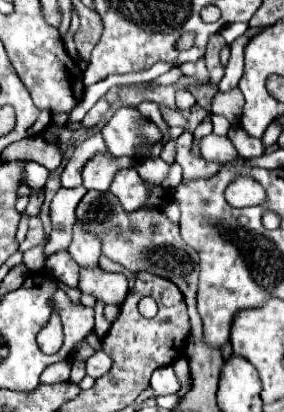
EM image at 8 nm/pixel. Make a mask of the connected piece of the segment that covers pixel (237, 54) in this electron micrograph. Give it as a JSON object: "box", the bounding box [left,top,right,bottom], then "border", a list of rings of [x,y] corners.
{"box":[220,28,264,90],"border":[[[250,28],[242,38],[238,38],[236,42],[230,44],[232,48],[232,56],[230,56],[230,62],[226,66],[226,74],[224,78],[220,80],[220,90],[230,90],[230,88],[236,88],[240,78],[242,78],[242,72],[244,72],[244,48],[246,44],[256,36],[260,34],[264,28]]]}

